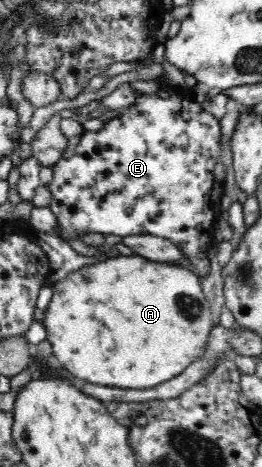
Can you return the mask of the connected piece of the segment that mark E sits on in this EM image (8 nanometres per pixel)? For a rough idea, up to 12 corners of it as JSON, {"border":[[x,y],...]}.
{"border":[[135,103],[67,139],[64,237],[155,234],[204,278],[220,121]]}

